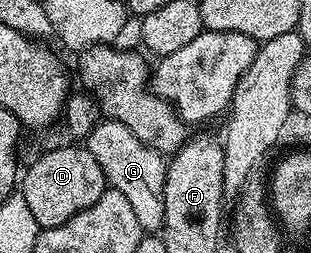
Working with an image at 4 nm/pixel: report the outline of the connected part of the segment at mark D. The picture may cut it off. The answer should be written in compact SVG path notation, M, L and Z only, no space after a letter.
M65 143L62 149L49 149L42 157L37 157L29 165L29 170L24 170L23 176L19 181L19 196L27 199L27 207L31 211L31 215L35 215L35 223L41 229L54 229L63 223L67 223L67 219L71 219L75 215L79 215L79 211L83 211L87 207L91 207L91 203L95 203L99 199L99 195L103 195L107 188L107 182L103 171L99 167L99 163L95 163L95 155L91 155L88 148L79 146L77 143Z

